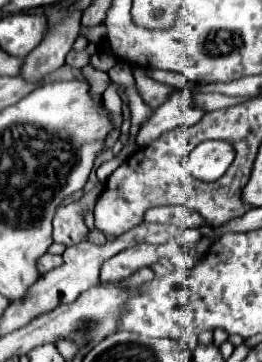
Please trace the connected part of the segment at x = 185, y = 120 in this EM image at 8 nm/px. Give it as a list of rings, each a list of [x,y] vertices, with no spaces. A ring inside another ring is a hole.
[[[181,89],[171,95],[145,123],[143,123],[135,138],[139,147],[144,147],[175,127],[195,125],[203,117],[203,111],[197,109],[191,101],[191,91]]]

